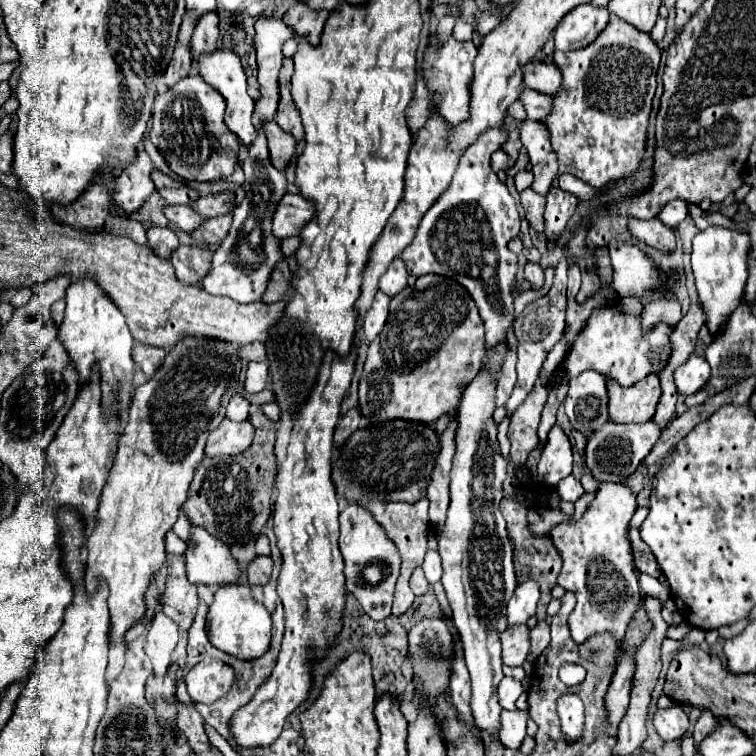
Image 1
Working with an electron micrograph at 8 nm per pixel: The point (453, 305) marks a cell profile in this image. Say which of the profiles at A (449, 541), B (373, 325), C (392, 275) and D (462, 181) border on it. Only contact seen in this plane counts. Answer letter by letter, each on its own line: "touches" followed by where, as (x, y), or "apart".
A: touches (466, 385)
B: touches (385, 320)
C: touches (399, 291)
D: touches (469, 295)

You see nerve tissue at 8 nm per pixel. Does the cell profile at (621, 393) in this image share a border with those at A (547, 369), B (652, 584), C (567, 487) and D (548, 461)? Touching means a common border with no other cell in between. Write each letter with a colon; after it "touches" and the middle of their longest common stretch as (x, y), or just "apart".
A: apart
B: apart
C: apart
D: apart

